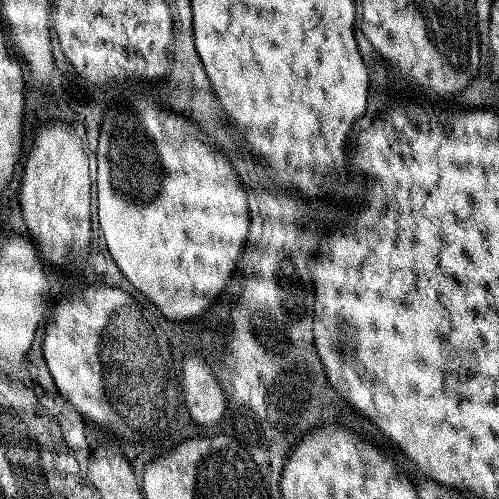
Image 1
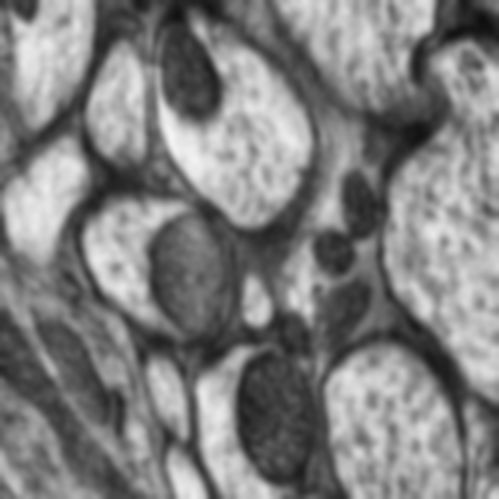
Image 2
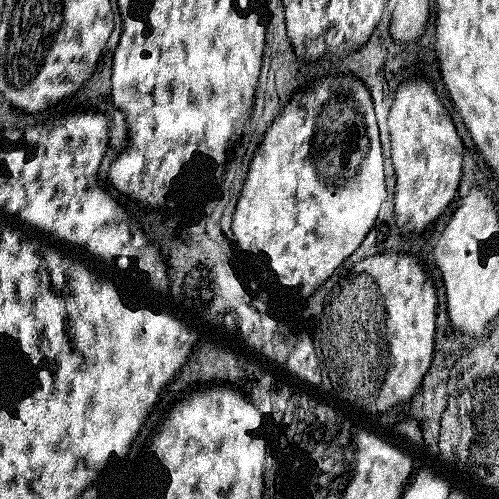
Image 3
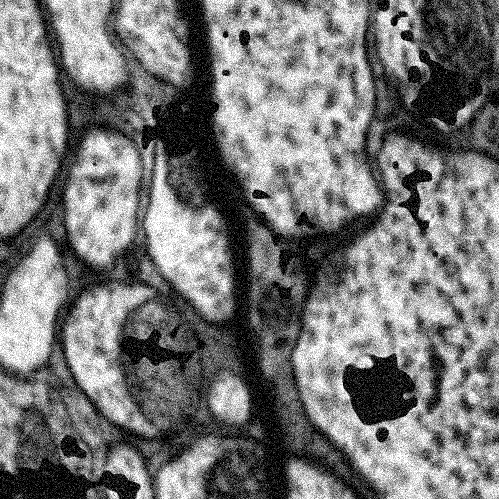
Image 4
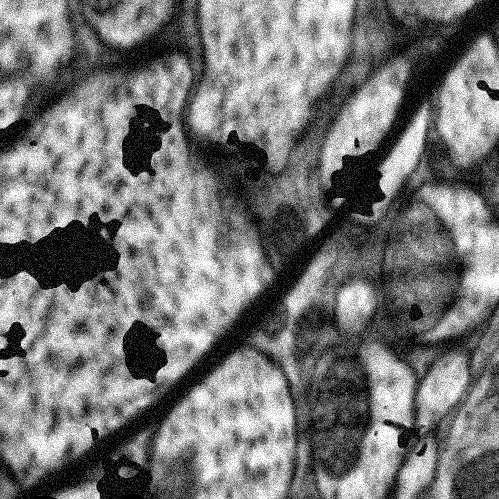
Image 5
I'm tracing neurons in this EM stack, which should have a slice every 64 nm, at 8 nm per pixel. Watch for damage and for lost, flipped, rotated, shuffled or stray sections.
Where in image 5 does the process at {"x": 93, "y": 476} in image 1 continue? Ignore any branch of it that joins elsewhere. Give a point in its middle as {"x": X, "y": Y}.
{"x": 442, "y": 386}

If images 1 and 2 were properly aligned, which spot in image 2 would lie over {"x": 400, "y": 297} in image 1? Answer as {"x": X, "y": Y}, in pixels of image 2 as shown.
{"x": 471, "y": 215}

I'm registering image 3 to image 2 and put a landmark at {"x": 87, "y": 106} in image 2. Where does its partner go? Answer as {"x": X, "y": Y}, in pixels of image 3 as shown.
{"x": 455, "y": 140}

